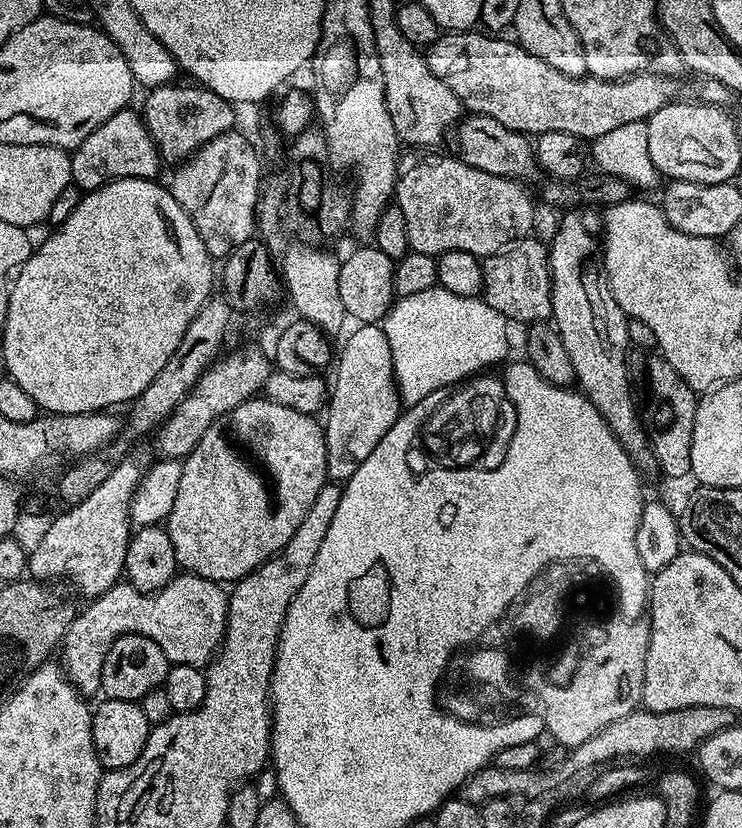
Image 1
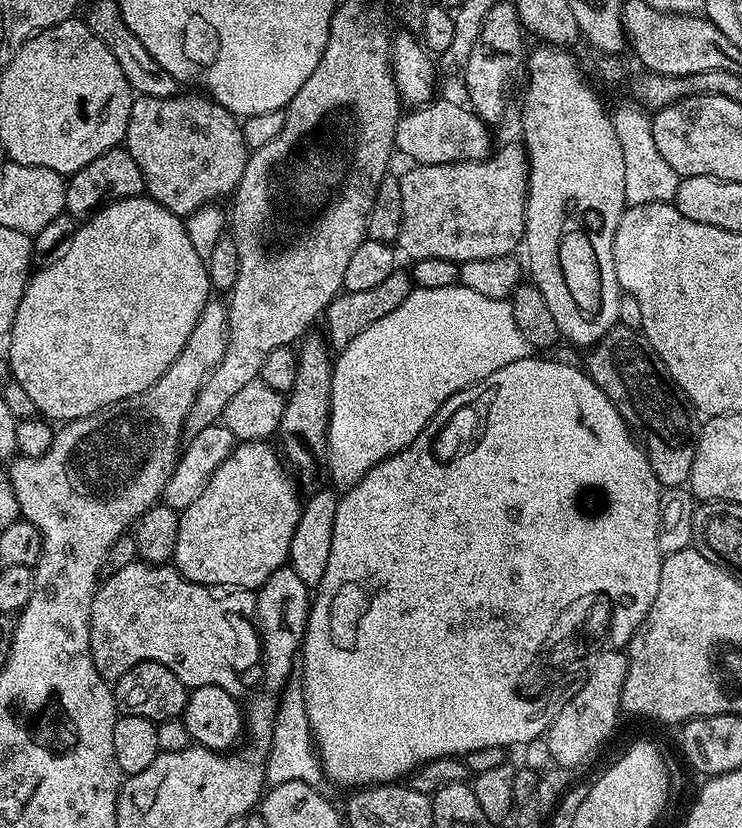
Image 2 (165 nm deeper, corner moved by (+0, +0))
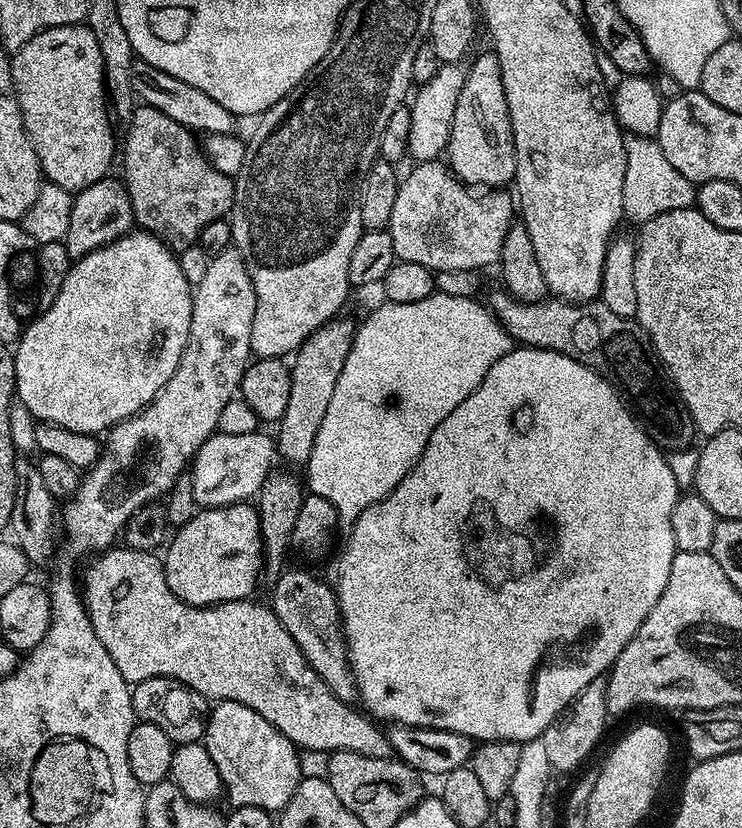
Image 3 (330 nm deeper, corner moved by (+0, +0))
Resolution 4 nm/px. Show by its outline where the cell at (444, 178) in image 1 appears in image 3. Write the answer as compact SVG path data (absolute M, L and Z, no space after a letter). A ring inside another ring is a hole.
M440 162L417 163L416 169L399 181L397 196L394 198L394 210L386 227L394 242L397 261L418 262L418 266L426 266L434 274L442 270L475 272L484 270L487 264L495 265L500 259L506 230L510 230L514 222L513 197L511 195L508 197L507 191L504 190L473 190L469 185L461 184L451 171L443 163L441 164Z

